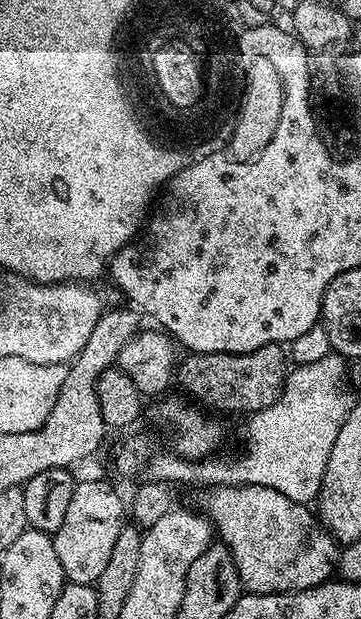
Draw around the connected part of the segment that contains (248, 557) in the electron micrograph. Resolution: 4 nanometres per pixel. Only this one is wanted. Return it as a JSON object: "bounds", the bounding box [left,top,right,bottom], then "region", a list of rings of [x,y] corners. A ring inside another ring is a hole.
{"bounds":[199,485,341,593],"region":[[[218,485],[201,493],[199,508],[211,521],[219,544],[230,551],[247,592],[293,593],[333,580],[341,546],[314,519],[308,505],[286,499],[282,491],[257,485]]]}

